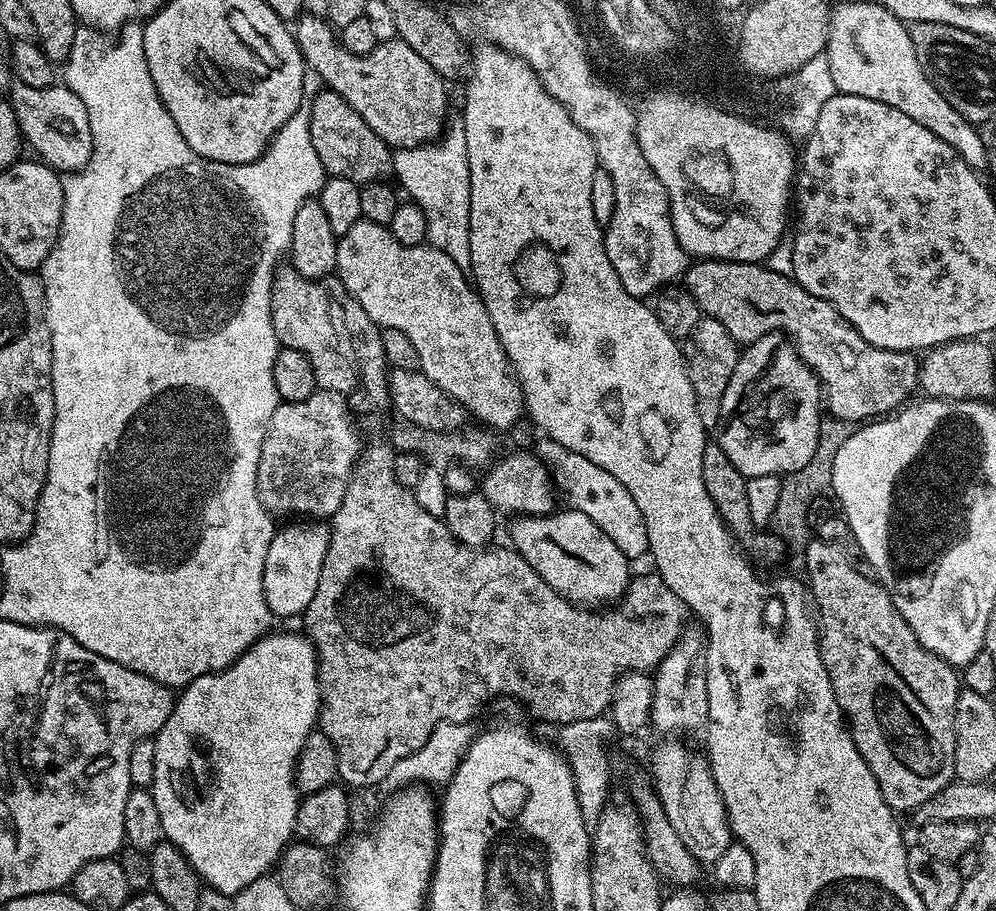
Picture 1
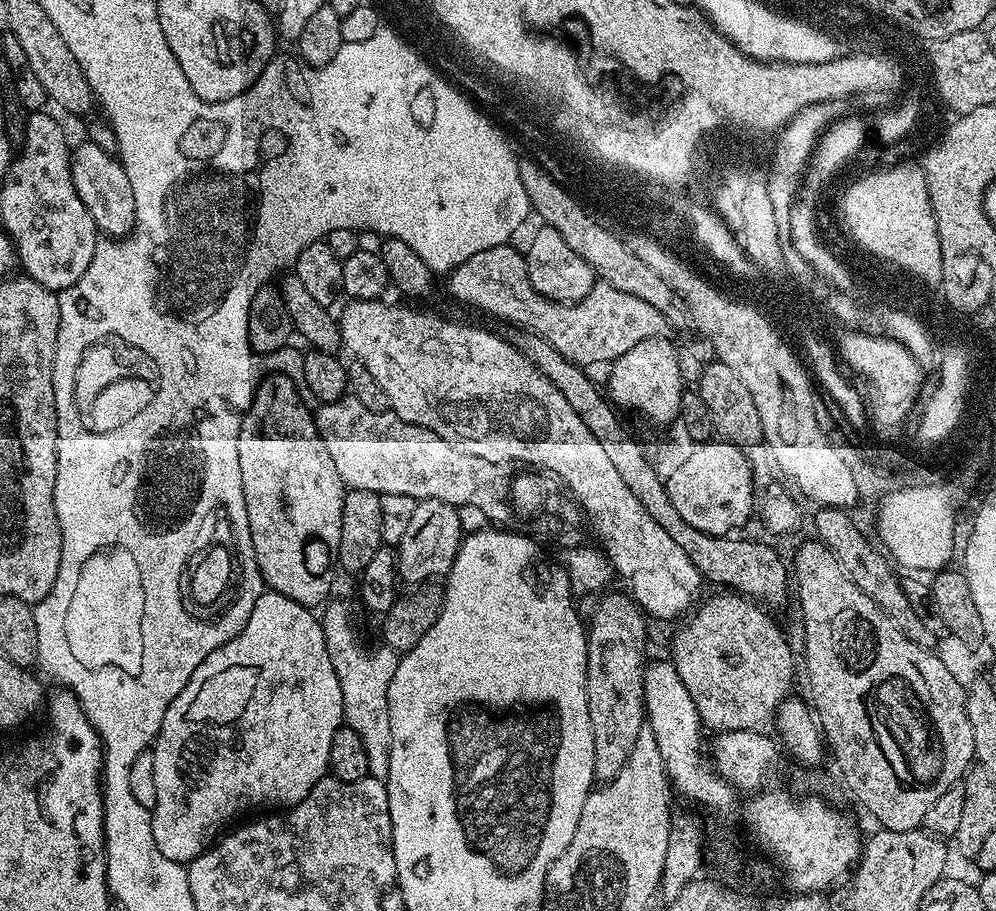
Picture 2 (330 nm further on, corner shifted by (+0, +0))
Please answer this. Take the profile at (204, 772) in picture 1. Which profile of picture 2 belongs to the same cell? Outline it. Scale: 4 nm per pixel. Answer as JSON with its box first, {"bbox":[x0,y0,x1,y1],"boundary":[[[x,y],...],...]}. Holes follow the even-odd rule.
{"bbox":[150,590,344,865],"boundary":[[[266,590],[254,602],[254,610],[250,610],[250,618],[246,626],[226,646],[218,646],[198,670],[186,682],[182,694],[170,702],[166,710],[166,718],[162,718],[160,732],[150,749],[154,758],[154,790],[156,791],[156,806],[151,809],[154,842],[166,858],[187,865],[198,858],[214,841],[233,823],[235,816],[248,812],[251,808],[272,808],[268,810],[287,810],[300,804],[310,794],[310,790],[322,777],[329,775],[330,742],[334,742],[334,734],[344,724],[342,689],[338,684],[338,676],[334,672],[333,663],[326,650],[326,638],[323,636],[323,626],[317,613],[311,607],[294,602],[282,594]]]}

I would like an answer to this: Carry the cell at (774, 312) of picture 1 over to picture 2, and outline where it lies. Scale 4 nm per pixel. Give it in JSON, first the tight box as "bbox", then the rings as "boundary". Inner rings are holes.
{"bbox":[447,243,668,366],"boundary":[[[511,243],[503,244],[502,246],[494,246],[490,250],[482,250],[482,254],[474,254],[474,258],[468,258],[466,262],[462,262],[462,266],[458,266],[453,272],[447,273],[448,292],[456,300],[461,300],[464,304],[469,304],[472,308],[477,308],[480,312],[485,312],[488,316],[493,316],[496,320],[505,320],[505,325],[519,328],[525,332],[533,332],[542,338],[546,338],[546,342],[550,342],[550,346],[554,346],[554,350],[558,350],[558,354],[562,354],[568,360],[581,366],[589,366],[588,364],[604,364],[603,366],[611,365],[612,361],[617,360],[622,354],[626,354],[626,350],[634,350],[634,346],[643,340],[649,340],[655,336],[667,337],[668,333],[668,316],[665,313],[659,312],[654,306],[650,306],[650,302],[642,302],[642,298],[634,298],[634,294],[626,294],[626,290],[618,290],[614,286],[603,282],[597,282],[590,290],[590,294],[586,294],[586,298],[577,300],[574,304],[562,304],[558,300],[548,300],[542,294],[538,294],[538,290],[534,290],[534,286],[528,277],[528,262],[523,251],[520,252],[516,248],[512,248]]]}

